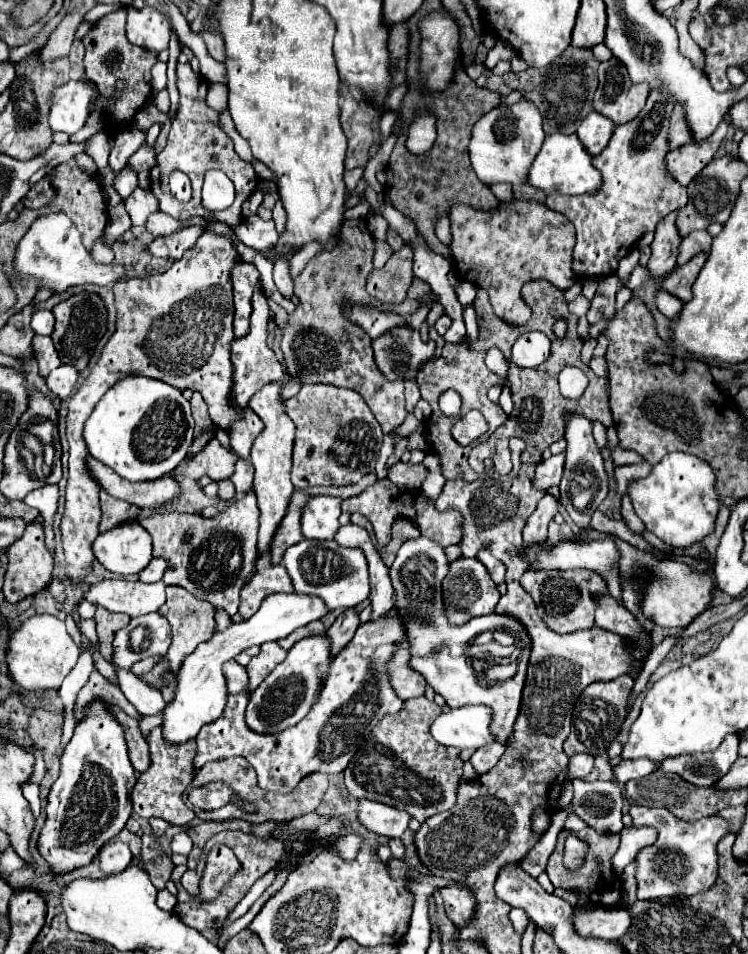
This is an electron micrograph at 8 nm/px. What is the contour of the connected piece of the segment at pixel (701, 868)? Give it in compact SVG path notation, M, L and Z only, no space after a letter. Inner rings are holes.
M632 805L632 825L652 825L658 831L658 841L636 855L636 883L638 899L660 899L660 897L690 897L710 889L716 883L718 863L716 845L730 833L728 823L720 817L704 817L696 821L678 819L666 807L642 807Z

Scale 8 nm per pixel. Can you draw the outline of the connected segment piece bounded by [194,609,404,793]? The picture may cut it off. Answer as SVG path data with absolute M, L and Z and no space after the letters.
M394 609L378 621L360 625L354 639L330 665L330 675L326 675L318 703L314 703L302 723L288 727L278 735L258 735L250 731L244 721L248 695L228 695L222 717L202 727L196 737L194 771L202 769L208 761L244 757L256 769L258 785L274 793L290 793L298 781L310 773L320 771L332 775L344 771L346 763L364 741L364 731L372 731L384 715L396 713L404 703L392 691L386 671L386 663L396 653L398 641L404 641L404 627Z

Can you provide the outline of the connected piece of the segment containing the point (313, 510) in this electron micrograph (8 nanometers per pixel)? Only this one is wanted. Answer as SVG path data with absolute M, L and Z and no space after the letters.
M312 497L302 509L302 535L306 539L332 539L340 523L340 503L338 497Z

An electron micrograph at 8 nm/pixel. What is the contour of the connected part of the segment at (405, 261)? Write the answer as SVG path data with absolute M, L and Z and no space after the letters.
M412 249L396 251L382 269L368 275L366 291L378 303L402 303L412 283Z

